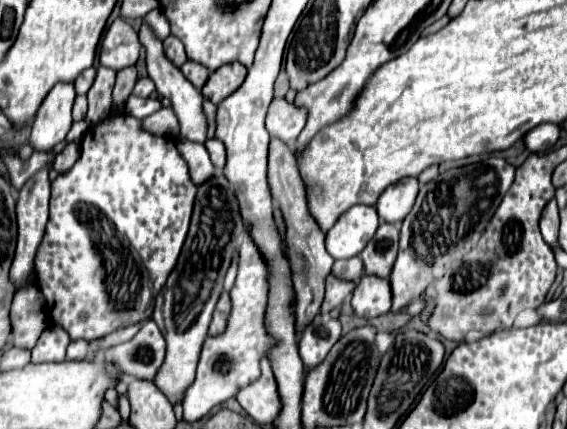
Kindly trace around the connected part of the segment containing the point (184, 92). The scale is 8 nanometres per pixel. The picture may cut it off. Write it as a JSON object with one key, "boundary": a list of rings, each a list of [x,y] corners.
{"boundary":[[[142,22],[142,28],[140,28],[140,44],[146,48],[146,66],[148,66],[148,76],[154,80],[156,84],[156,90],[160,96],[168,98],[170,104],[172,104],[172,110],[176,112],[178,120],[180,120],[180,136],[190,140],[190,142],[200,142],[204,144],[206,142],[206,118],[204,118],[204,112],[202,112],[202,94],[200,90],[196,90],[186,78],[184,74],[180,72],[180,68],[176,68],[164,54],[164,48],[162,48],[162,40],[154,36],[152,28]]]}

